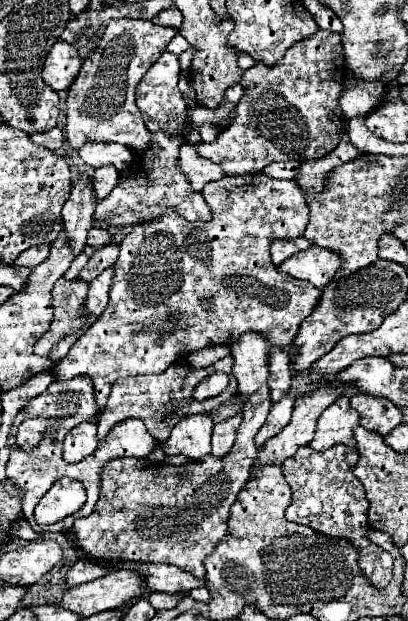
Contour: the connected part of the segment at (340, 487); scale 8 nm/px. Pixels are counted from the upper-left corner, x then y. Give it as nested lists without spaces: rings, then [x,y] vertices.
[[[310,446],[298,448],[298,452],[282,462],[284,478],[292,488],[292,504],[286,510],[286,520],[310,526],[312,530],[330,536],[330,538],[344,538],[358,548],[360,558],[358,566],[362,574],[374,584],[374,588],[382,590],[390,582],[392,576],[392,556],[372,544],[366,536],[370,530],[368,524],[368,500],[360,480],[352,474],[354,464],[358,462],[358,452],[348,446],[334,446],[326,452],[316,452]]]

